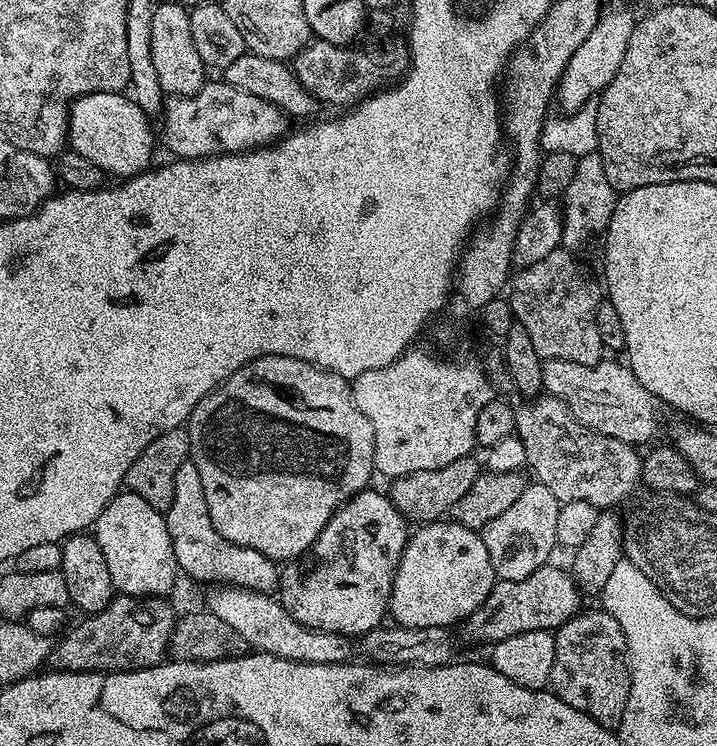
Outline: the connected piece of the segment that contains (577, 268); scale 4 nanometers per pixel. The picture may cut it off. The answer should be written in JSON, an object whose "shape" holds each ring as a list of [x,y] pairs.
{"shape":[[[559,248],[542,258],[541,261],[534,263],[532,266],[519,269],[510,280],[508,290],[508,301],[512,307],[512,314],[515,323],[521,324],[526,330],[526,334],[530,334],[530,342],[534,342],[534,350],[538,350],[538,354],[544,360],[553,360],[554,358],[562,358],[566,362],[578,362],[582,366],[594,366],[600,363],[605,355],[606,349],[602,338],[598,338],[598,325],[594,322],[594,310],[598,310],[600,301],[604,298],[599,281],[592,278],[591,274],[573,257],[575,256],[569,249]]]}

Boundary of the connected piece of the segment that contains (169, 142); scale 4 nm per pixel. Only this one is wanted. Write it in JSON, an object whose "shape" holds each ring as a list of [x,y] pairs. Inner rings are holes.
{"shape":[[[206,82],[192,96],[168,96],[158,120],[158,136],[182,160],[199,160],[205,156],[223,156],[226,152],[251,152],[276,143],[289,131],[289,117],[278,106],[254,98],[238,86],[223,82]]]}

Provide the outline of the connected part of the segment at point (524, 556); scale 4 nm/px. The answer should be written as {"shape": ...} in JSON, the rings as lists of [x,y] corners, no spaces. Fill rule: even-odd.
{"shape":[[[532,482],[505,512],[483,528],[486,554],[490,554],[490,566],[494,566],[497,580],[518,582],[553,559],[552,551],[558,548],[556,534],[560,506],[560,500],[554,498],[546,486]]]}

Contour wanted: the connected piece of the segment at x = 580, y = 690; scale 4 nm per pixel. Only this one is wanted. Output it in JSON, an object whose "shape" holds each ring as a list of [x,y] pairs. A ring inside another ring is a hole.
{"shape":[[[581,610],[562,625],[555,629],[554,635],[554,666],[550,691],[559,700],[566,702],[574,710],[594,718],[603,728],[619,729],[622,722],[622,714],[626,714],[626,702],[630,698],[630,678],[632,669],[628,667],[628,647],[622,626],[614,622],[614,618],[606,611],[587,612]]]}

